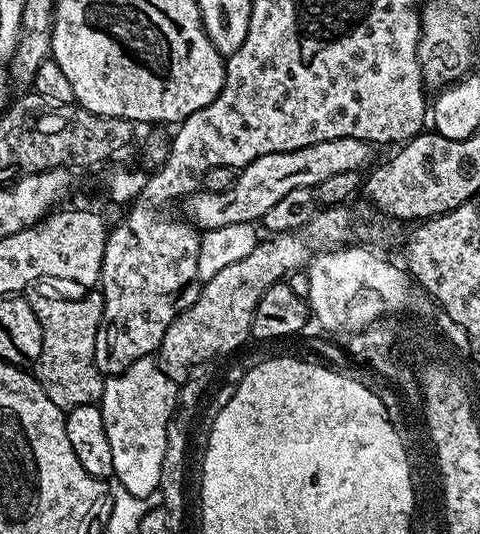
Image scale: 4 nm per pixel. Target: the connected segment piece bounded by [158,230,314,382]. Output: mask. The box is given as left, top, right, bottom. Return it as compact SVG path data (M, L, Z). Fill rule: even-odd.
M297 230L281 232L271 238L264 238L268 240L261 239L256 248L250 250L250 254L246 254L246 258L242 258L242 262L233 262L231 266L226 266L226 270L218 270L218 274L214 274L214 278L203 281L199 298L186 311L178 314L178 318L174 318L174 322L170 322L160 343L158 363L161 370L170 379L177 382L187 381L192 373L204 366L211 356L232 352L250 340L252 320L256 316L256 307L262 294L266 294L266 290L270 286L281 283L289 273L303 269L312 259L314 252L313 249L308 249L308 240L303 236L304 234L303 231Z

